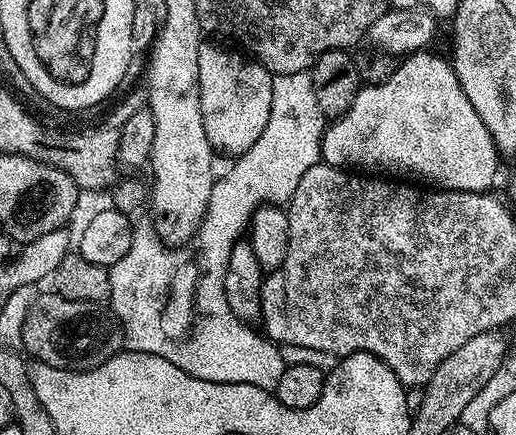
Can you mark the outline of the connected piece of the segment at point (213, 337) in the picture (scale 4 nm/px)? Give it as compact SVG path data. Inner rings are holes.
M303 70L272 75L270 120L266 120L262 136L258 136L258 140L254 140L254 144L250 144L250 148L237 157L240 159L221 178L219 175L213 181L208 210L191 242L169 248L156 233L155 225L137 225L133 229L130 250L108 272L108 302L112 306L111 313L124 329L124 344L128 350L162 356L198 380L254 384L263 390L275 391L285 367L280 346L263 333L255 334L249 323L236 321L234 312L230 312L230 304L226 304L226 270L234 244L241 241L249 229L252 213L265 204L291 203L298 180L302 180L302 176L306 176L306 172L321 161L320 145L325 129L326 119L318 108L318 96L314 96L311 73Z

